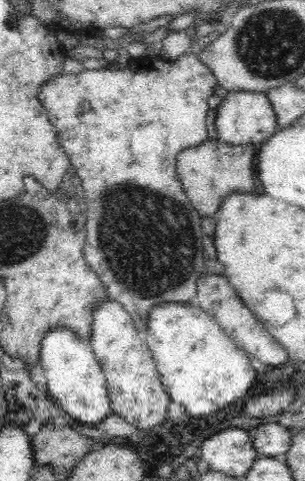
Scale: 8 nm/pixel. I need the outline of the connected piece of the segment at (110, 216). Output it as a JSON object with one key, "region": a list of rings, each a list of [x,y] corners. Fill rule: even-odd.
{"region":[[[183,54],[176,60],[155,59],[155,57],[141,56],[128,61],[128,66],[124,69],[84,69],[78,74],[61,72],[56,78],[49,78],[39,88],[39,101],[47,109],[51,123],[57,127],[57,138],[59,144],[63,146],[65,154],[69,156],[70,167],[81,180],[84,189],[84,200],[87,203],[87,237],[85,240],[85,259],[92,269],[99,273],[100,281],[107,291],[108,300],[119,301],[123,307],[131,314],[137,330],[144,335],[147,330],[147,313],[151,311],[153,305],[163,303],[163,301],[189,301],[197,289],[197,281],[203,275],[203,257],[201,257],[201,215],[195,211],[190,199],[186,196],[184,187],[179,181],[176,172],[176,157],[182,149],[199,145],[202,141],[209,139],[206,119],[209,113],[207,99],[213,95],[214,89],[218,86],[213,72],[199,60],[197,54]],[[83,103],[89,103],[89,109],[83,108]]]}

